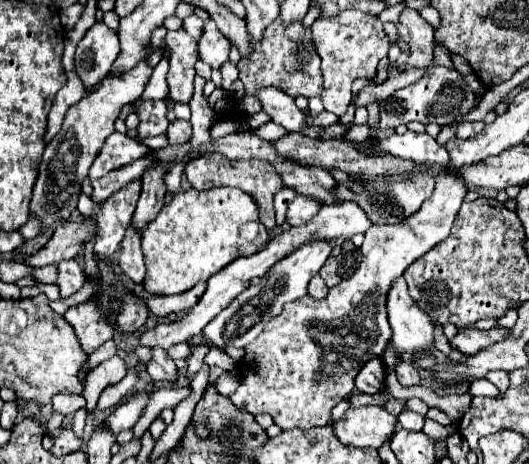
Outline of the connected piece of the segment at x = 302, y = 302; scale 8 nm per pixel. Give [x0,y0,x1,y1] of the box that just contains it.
[230,178,468,430]

